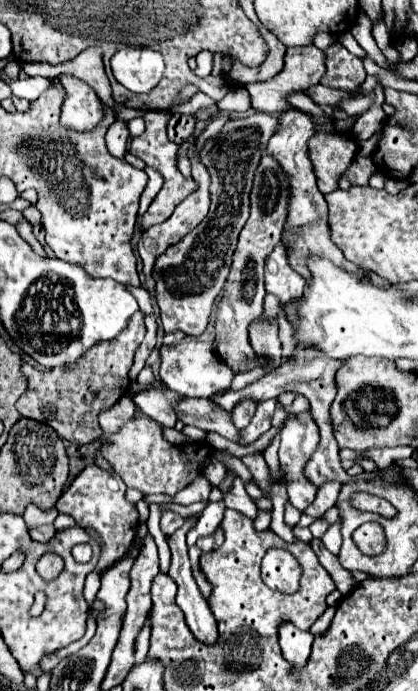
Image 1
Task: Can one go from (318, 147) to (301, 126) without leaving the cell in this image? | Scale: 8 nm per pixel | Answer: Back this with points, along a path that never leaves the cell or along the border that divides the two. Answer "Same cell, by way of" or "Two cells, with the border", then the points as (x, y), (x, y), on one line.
Two cells, with the border (316, 132), (315, 136), (309, 139), (308, 142), (308, 158), (312, 163), (313, 171), (317, 178), (317, 187), (324, 196)

